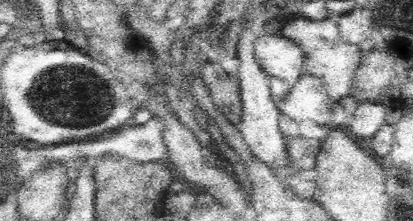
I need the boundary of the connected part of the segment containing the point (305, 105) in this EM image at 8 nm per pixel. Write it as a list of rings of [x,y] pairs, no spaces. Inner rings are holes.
[[[304,72],[278,105],[283,114],[297,122],[309,118],[317,124],[327,124],[331,118],[331,101],[323,81]]]

